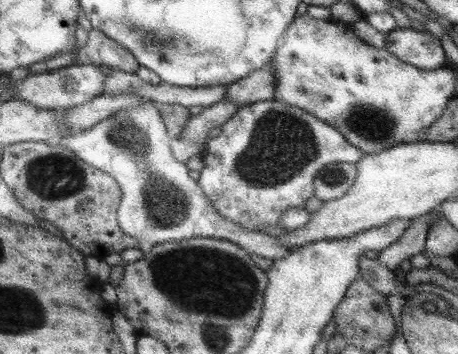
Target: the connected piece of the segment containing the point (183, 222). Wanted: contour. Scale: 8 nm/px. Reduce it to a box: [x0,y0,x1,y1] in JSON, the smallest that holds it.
[57,101,291,262]

